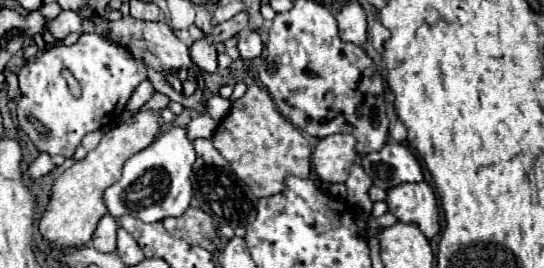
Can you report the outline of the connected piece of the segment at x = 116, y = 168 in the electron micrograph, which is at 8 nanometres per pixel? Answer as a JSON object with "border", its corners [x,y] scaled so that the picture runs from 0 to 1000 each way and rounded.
{"border":[[[254,414],[217,474],[188,504],[184,541],[158,578],[158,593],[125,623],[99,683],[92,757],[74,817],[77,884],[99,922],[143,922],[169,892],[180,825],[195,802],[195,750],[188,743],[191,705],[224,660],[224,623],[232,593],[246,586],[254,563],[276,549],[294,504],[294,422],[290,414]]]}

